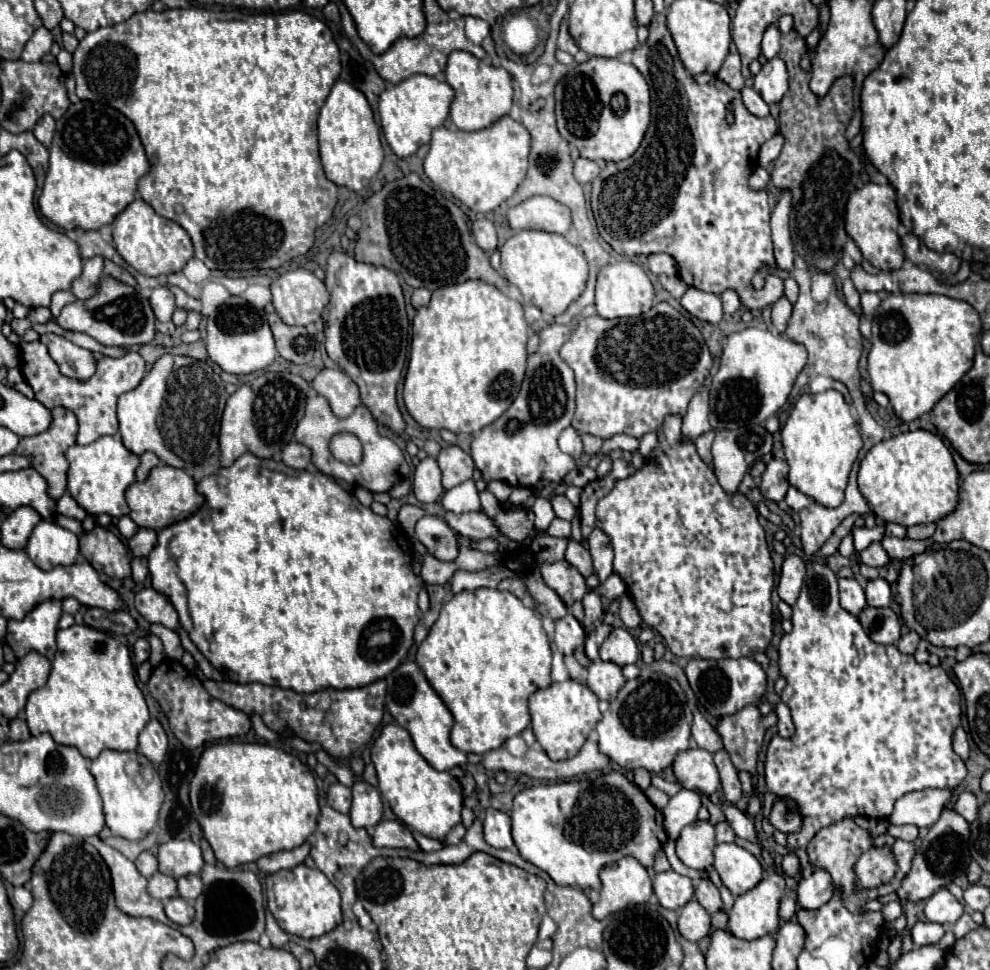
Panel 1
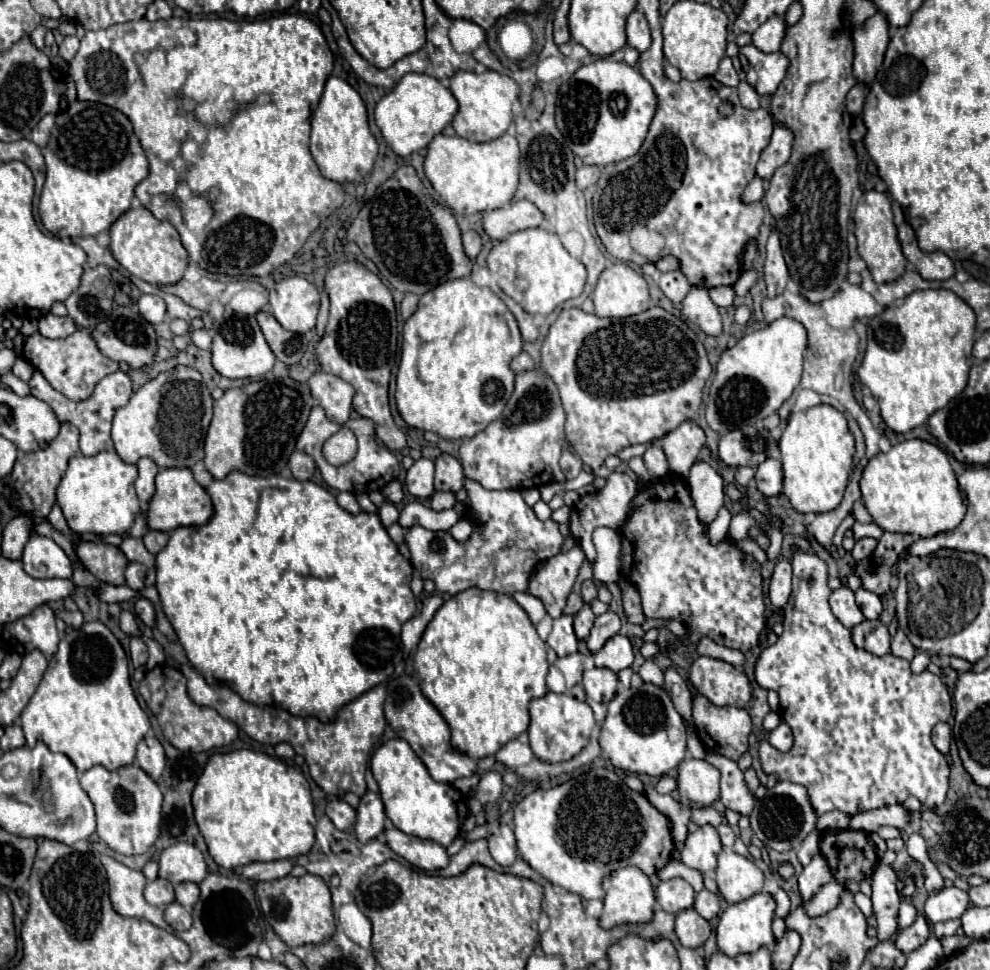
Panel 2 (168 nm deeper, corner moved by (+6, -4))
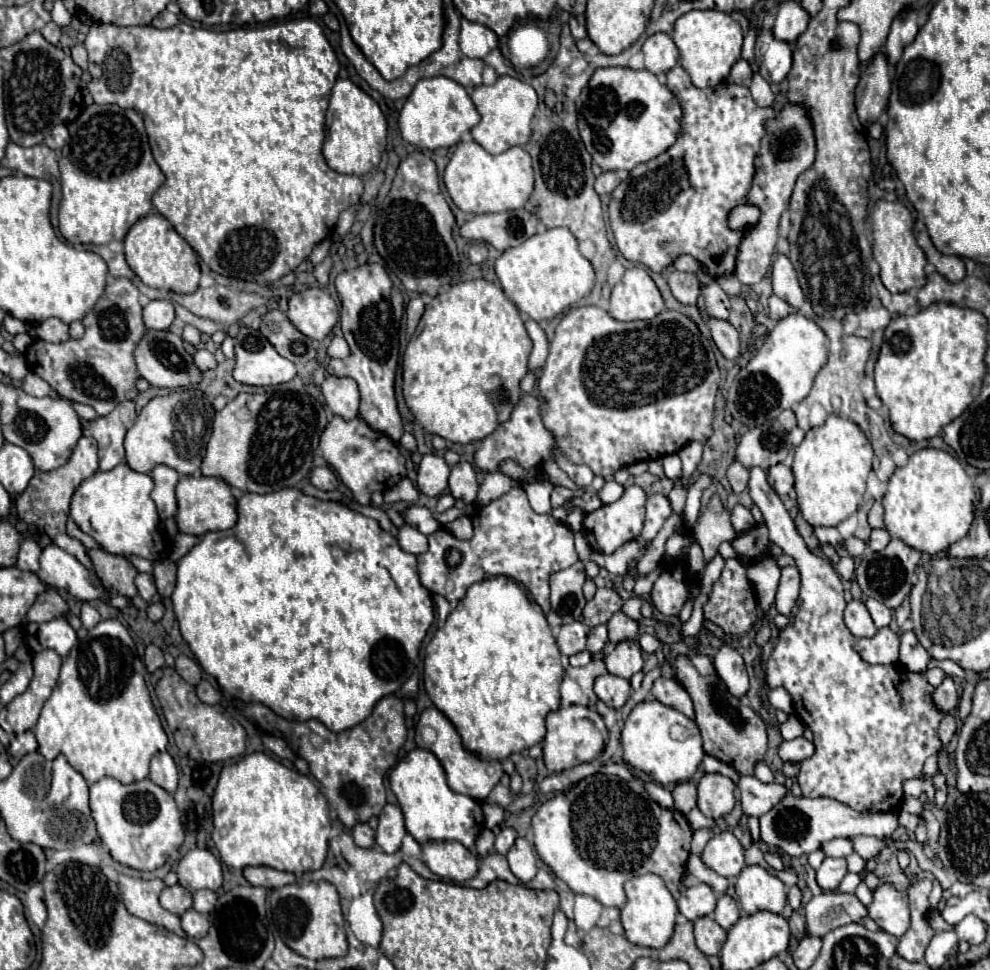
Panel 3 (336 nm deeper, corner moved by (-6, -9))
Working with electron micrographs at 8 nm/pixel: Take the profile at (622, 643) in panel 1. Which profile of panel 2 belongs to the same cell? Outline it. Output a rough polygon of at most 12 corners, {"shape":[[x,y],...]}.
{"shape":[[612,636],[596,654],[596,666],[620,672],[634,662],[626,636]]}

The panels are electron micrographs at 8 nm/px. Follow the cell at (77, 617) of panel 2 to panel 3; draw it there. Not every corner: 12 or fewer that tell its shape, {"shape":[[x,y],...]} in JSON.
{"shape":[[48,589],[30,607],[34,623],[68,619],[70,609],[56,589]]}

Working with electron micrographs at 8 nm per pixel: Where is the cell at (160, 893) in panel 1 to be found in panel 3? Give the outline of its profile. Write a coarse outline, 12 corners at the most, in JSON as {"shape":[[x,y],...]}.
{"shape":[[164,887],[160,905],[174,915],[192,907],[192,893]]}

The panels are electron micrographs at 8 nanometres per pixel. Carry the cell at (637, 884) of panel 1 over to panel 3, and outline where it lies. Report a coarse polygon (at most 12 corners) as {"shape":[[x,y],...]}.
{"shape":[[658,875],[626,881],[630,943],[666,945],[678,907]]}

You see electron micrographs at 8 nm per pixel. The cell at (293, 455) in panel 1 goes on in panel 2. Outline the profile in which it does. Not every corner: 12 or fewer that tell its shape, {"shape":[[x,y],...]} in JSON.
{"shape":[[294,452],[288,460],[296,480],[310,480],[316,464],[308,454]]}

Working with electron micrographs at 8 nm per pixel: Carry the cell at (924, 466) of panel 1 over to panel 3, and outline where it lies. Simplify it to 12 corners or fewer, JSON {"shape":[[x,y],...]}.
{"shape":[[920,449],[888,481],[890,535],[944,553],[974,521],[958,459]]}

